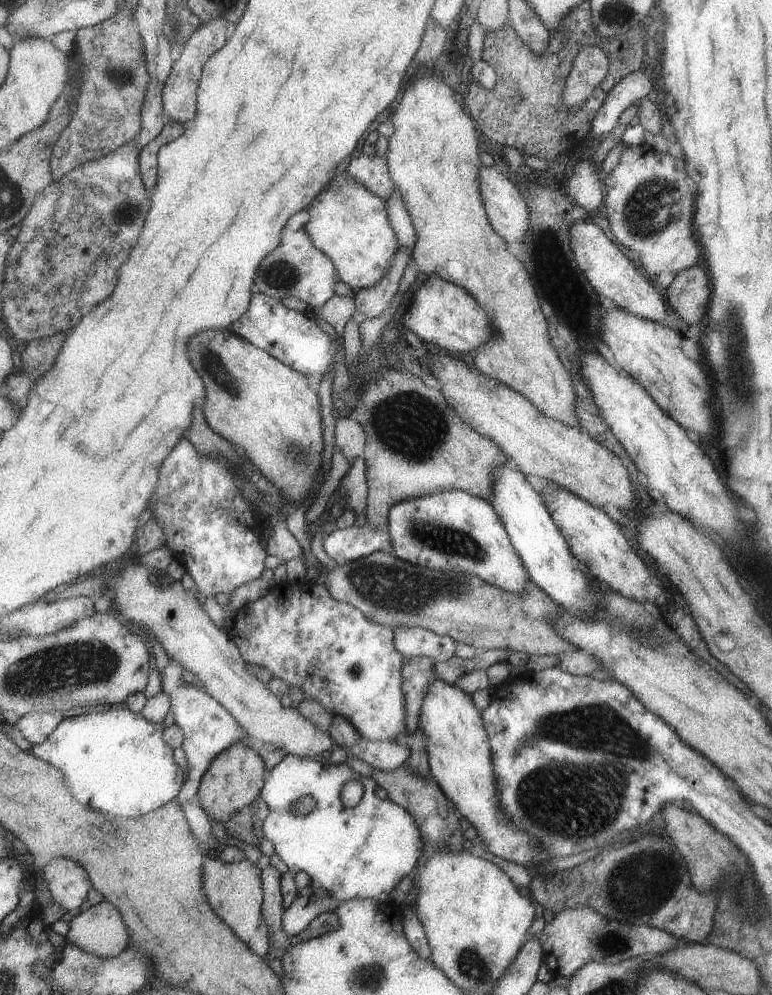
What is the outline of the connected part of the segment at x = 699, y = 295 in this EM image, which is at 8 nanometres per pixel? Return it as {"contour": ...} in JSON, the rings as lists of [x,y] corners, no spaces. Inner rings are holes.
{"contour":[[[693,264],[689,270],[667,278],[665,286],[667,302],[677,310],[679,318],[689,324],[699,324],[709,302],[709,280],[705,270]]]}

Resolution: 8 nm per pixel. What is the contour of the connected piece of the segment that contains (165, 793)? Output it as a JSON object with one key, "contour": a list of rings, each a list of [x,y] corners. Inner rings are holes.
{"contour":[[[111,708],[107,712],[89,712],[75,718],[65,718],[47,742],[31,748],[31,754],[61,768],[67,776],[71,796],[83,806],[121,818],[139,818],[173,802],[187,782],[175,760],[175,748],[165,740],[165,732],[167,728],[163,728],[163,724],[151,722],[143,712],[135,714],[127,708]]]}

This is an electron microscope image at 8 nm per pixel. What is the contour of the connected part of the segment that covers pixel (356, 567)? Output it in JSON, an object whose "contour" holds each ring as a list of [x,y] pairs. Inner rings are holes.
{"contour":[[[375,552],[345,566],[337,564],[333,570],[319,562],[317,572],[325,578],[325,586],[329,586],[335,600],[357,606],[367,618],[393,630],[407,626],[425,628],[439,636],[447,634],[457,642],[483,652],[499,648],[537,656],[581,652],[579,646],[571,644],[557,630],[555,622],[565,614],[563,608],[537,584],[535,588],[527,588],[529,592],[523,598],[489,584],[479,576],[457,570],[429,570],[387,552]]]}

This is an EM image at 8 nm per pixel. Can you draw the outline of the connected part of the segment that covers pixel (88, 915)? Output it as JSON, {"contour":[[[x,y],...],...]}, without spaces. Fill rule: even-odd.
{"contour":[[[103,900],[97,906],[85,906],[77,912],[71,920],[67,940],[101,958],[117,958],[129,948],[129,936],[123,912],[109,900]]]}

